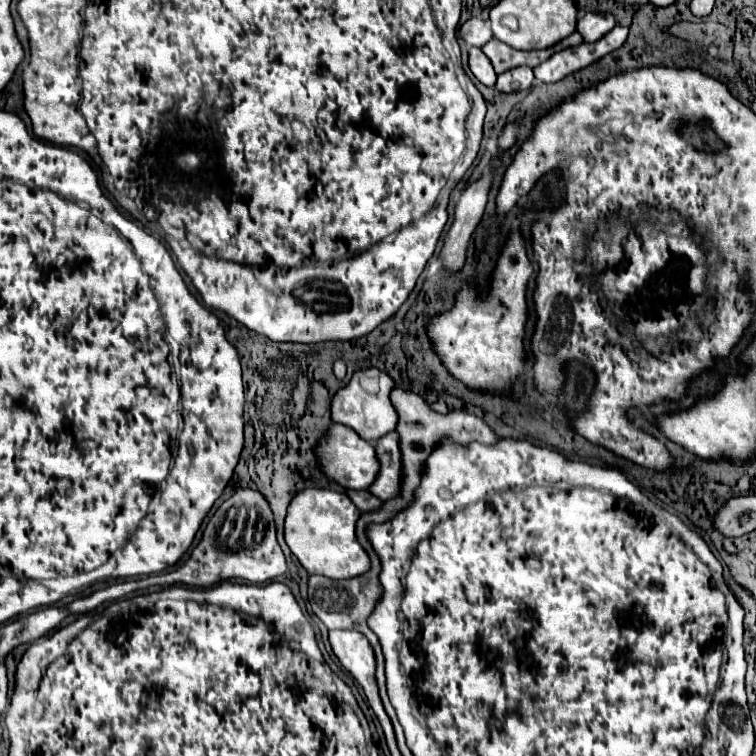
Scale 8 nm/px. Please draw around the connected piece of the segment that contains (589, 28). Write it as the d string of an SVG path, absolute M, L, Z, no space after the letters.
M588 12L578 20L578 32L584 36L584 42L596 42L616 26L612 14L594 14Z

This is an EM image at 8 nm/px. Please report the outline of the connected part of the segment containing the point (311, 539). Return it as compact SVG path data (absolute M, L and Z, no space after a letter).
M306 488L288 506L284 536L286 544L308 574L320 574L332 580L354 578L370 570L370 558L356 538L360 510L346 494L322 488Z

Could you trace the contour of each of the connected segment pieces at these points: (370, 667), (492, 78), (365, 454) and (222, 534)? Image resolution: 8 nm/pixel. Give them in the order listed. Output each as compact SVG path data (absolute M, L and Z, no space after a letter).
M332 630L330 632L330 644L332 652L340 660L340 664L358 680L358 684L364 688L364 694L368 698L370 708L378 716L384 734L394 734L392 722L382 706L382 700L378 696L376 686L376 658L370 642L364 634L358 634L356 630Z
M470 48L470 58L468 58L468 66L472 70L472 74L484 84L484 86L494 86L496 84L496 72L490 64L490 60L486 58L486 54L480 48Z
M332 424L328 434L320 440L316 452L324 472L344 488L368 490L370 482L374 482L374 474L378 474L378 456L374 454L374 444L362 440L352 428L344 424Z
M238 490L232 498L228 498L210 518L210 522L204 528L204 534L196 548L192 550L192 556L184 562L184 566L176 568L170 574L156 574L148 576L142 580L128 580L120 582L108 588L102 588L86 598L78 598L68 606L70 614L84 614L100 606L102 602L108 600L118 600L126 594L132 594L136 590L144 590L150 586L172 586L172 584L182 584L182 586L196 586L196 588L206 588L212 586L220 580L230 580L230 578L242 578L252 584L262 584L266 580L272 580L280 574L286 572L286 558L282 554L282 548L276 542L276 528L274 528L274 516L272 510L266 502L266 498L256 492L256 490Z

